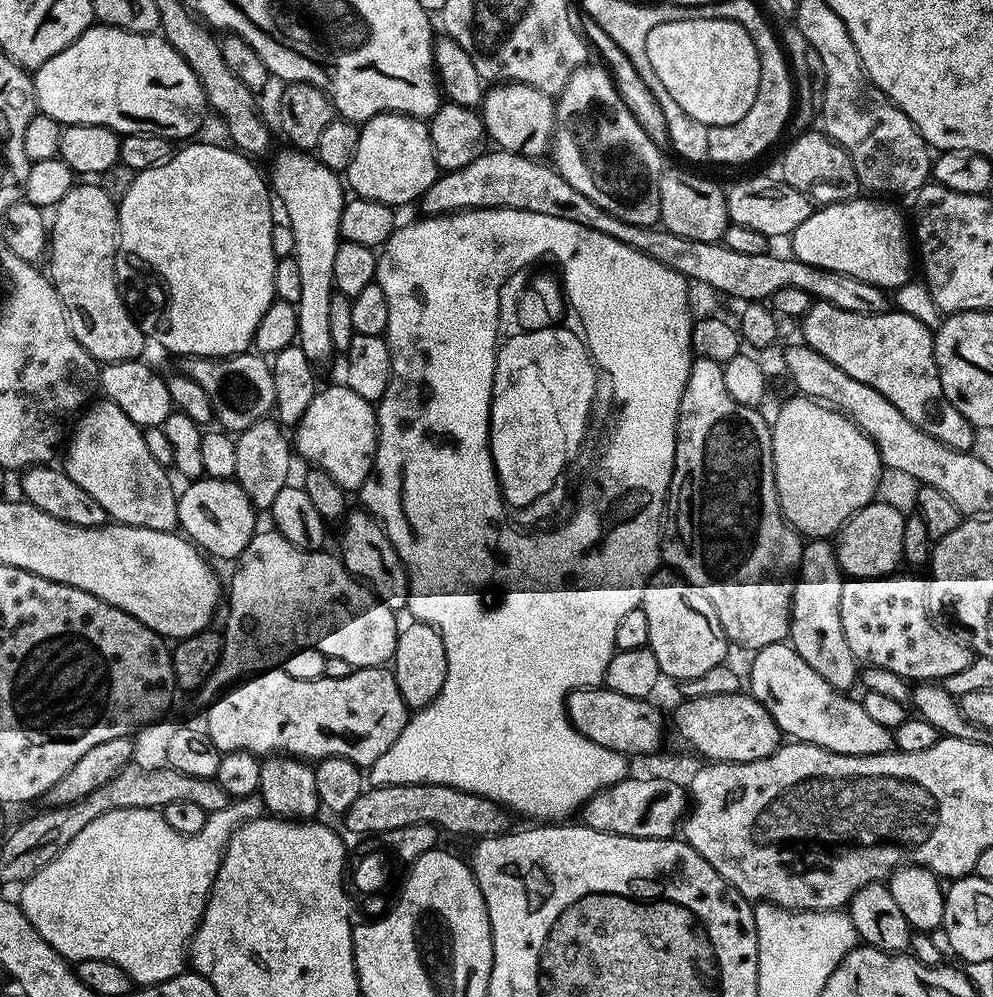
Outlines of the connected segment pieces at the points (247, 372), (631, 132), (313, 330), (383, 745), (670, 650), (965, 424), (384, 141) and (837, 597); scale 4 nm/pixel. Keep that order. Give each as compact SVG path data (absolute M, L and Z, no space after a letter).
M251 351L239 356L185 356L179 361L179 371L189 376L210 398L215 423L229 434L239 434L259 420L265 419L275 409L274 378L269 361Z
M585 66L568 79L566 86L555 101L556 121L550 145L551 163L579 194L584 194L602 210L638 227L651 228L660 219L660 174L666 163L660 157L660 148L648 137L640 120L628 109L626 101L620 97L616 84L600 68Z
M291 146L285 149L285 152L277 151L271 157L270 188L275 199L284 203L284 212L288 215L285 216L286 223L294 234L294 259L298 262L302 281L302 294L296 303L296 338L306 358L320 362L333 355L330 342L330 302L334 295L334 254L338 254L338 246L342 243L340 223L346 203L346 188L341 177L331 172L315 155Z
M280 666L269 668L231 685L227 690L221 692L211 704L207 705L206 712L208 712L208 724L206 723L208 737L210 742L214 742L214 746L218 746L221 754L226 752L252 752L261 758L273 754L283 754L285 756L295 756L305 762L319 762L331 756L337 756L338 758L354 761L362 770L371 768L374 762L378 762L378 758L382 758L382 754L386 754L386 750L390 750L390 746L394 746L394 738L398 738L398 734L402 734L410 715L410 709L404 704L402 694L398 690L398 682L392 677L391 671L384 666L358 668L350 674L346 674L346 678L323 676L314 682L301 682L298 678L290 678L288 671Z
M664 570L653 576L644 588L642 607L650 625L648 648L655 667L659 671L661 668L673 682L702 678L706 670L714 670L714 666L729 659L730 645L714 606L710 606L702 590L679 575Z
M817 299L808 313L803 316L804 324L803 343L813 348L822 358L834 362L838 370L846 370L850 378L858 378L858 382L866 382L866 386L874 386L878 394L882 394L914 426L918 426L926 434L930 434L938 442L950 446L955 452L972 452L976 442L976 428L969 420L944 397L940 371L936 365L936 346L934 343L933 329L928 328L918 318L910 318L910 314L899 310L889 310L876 313L873 316L866 314L850 313L848 310L839 309L838 306L828 304Z
M383 112L380 116L363 121L358 138L358 150L354 150L354 158L346 173L347 187L351 191L353 188L356 191L353 193L359 199L382 202L389 206L408 204L411 200L413 203L419 201L420 196L426 194L426 190L430 190L430 186L436 181L437 175L434 146L430 142L428 126L423 119L415 116L400 116L397 112Z
M824 538L809 539L804 544L798 575L794 580L792 624L788 627L790 643L802 662L842 693L858 684L858 661L854 654L850 654L850 646L846 646L846 634L842 634L840 607L845 579L838 566L835 547Z

